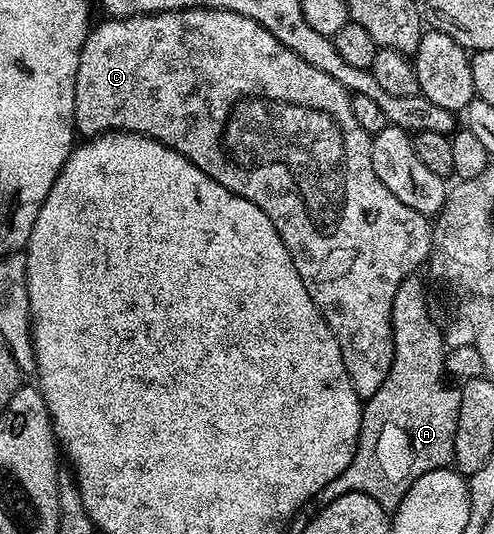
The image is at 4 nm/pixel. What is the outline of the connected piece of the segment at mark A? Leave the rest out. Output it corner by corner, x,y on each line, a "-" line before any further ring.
413,274
405,278
398,286
398,294
394,294
394,306
392,307
392,333
394,334
394,362
390,366
390,374
386,374
386,382
382,382
382,386
378,390
378,394
374,394
368,400
363,401
362,411
360,413
360,437
356,443
356,453
350,462
350,466
346,466
346,470
342,470
342,474
338,474
338,478
334,478
334,482
330,482
330,486
326,486
322,490
318,490
315,503
323,506
334,502
334,498
342,498
342,494
350,494
351,492
361,492
362,494
370,494
370,498
374,498
374,502
378,502
382,507
393,510
398,507
406,496
406,492
410,490
410,486
418,481
427,471
435,468
447,468
453,463
452,455
454,454
454,434
458,426
458,406
460,405
460,389
459,387
447,384
446,369
444,367
444,357
446,355
446,347
443,344
443,336
441,327
436,326
432,321
432,316
428,313
428,300
424,297
424,284
419,280
419,275

